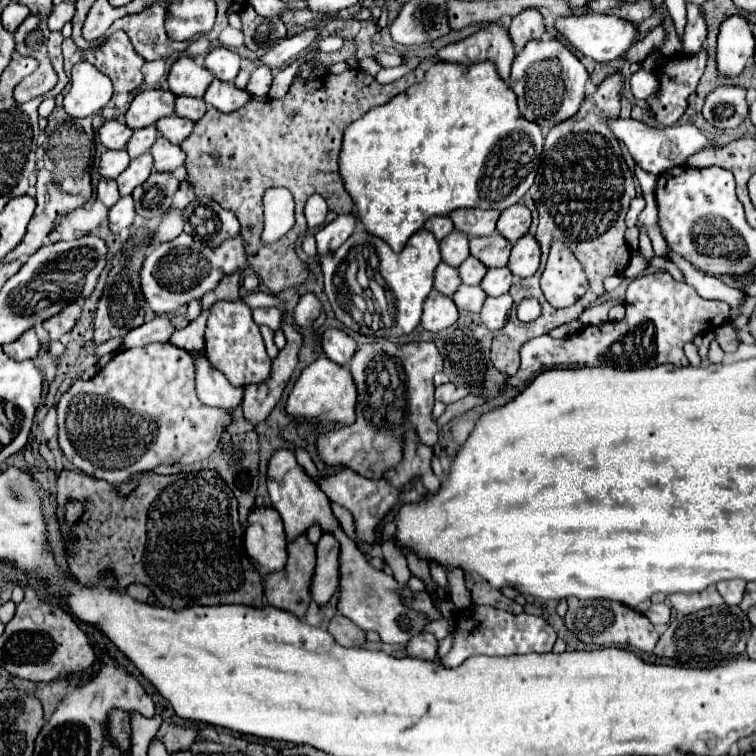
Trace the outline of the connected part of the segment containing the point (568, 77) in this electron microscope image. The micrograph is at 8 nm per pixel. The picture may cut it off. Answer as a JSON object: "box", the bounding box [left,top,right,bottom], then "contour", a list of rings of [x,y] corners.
{"box":[510,41,588,131],"contour":[[[530,41],[514,59],[510,89],[516,93],[518,109],[528,119],[538,123],[542,131],[552,129],[560,121],[574,117],[584,101],[584,87],[588,83],[588,71],[580,59],[560,41]]]}

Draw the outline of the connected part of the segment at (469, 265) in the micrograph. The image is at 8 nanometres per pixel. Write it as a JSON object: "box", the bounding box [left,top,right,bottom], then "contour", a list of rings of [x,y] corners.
{"box":[458,255,488,285],"contour":[[[472,255],[458,267],[458,273],[460,273],[460,279],[462,279],[464,285],[480,285],[480,281],[486,275],[486,271],[488,269]]]}

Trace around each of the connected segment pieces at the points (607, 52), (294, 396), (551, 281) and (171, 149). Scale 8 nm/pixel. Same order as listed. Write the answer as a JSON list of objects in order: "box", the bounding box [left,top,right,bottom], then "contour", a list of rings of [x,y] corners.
[{"box":[554,13,636,63],"contour":[[[584,13],[584,15],[566,15],[558,17],[554,21],[554,29],[558,35],[562,35],[574,49],[578,49],[584,57],[594,59],[596,63],[610,63],[616,57],[624,55],[636,35],[636,25],[622,21],[618,17],[610,15],[596,15],[596,13]]]},{"box":[286,357,356,425],"contour":[[[318,357],[312,365],[308,365],[300,377],[296,379],[288,401],[286,401],[286,413],[292,419],[318,419],[320,423],[340,423],[340,425],[352,425],[356,421],[354,415],[356,405],[356,385],[346,367],[340,367],[332,363],[328,357]]]},{"box":[540,241,586,309],"contour":[[[552,241],[540,285],[548,303],[556,309],[570,307],[586,293],[586,273],[564,241]]]},{"box":[150,137,184,173],"contour":[[[158,137],[158,141],[150,147],[150,153],[154,157],[154,171],[168,171],[172,173],[174,169],[184,165],[184,155],[178,145],[172,145],[164,137]]]}]

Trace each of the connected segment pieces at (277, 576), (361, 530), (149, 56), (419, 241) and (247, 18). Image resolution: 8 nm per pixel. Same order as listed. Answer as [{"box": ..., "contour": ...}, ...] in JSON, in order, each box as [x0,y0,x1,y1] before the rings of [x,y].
[{"box":[264,535,316,619],"contour":[[[302,535],[288,543],[288,563],[282,571],[270,573],[264,595],[272,607],[304,619],[310,605],[310,579],[316,563],[316,547]]]},{"box":[316,467,402,543],"contour":[[[348,467],[344,471],[334,473],[334,475],[320,477],[316,483],[328,495],[328,499],[332,503],[338,503],[338,505],[346,507],[352,513],[354,527],[356,527],[356,537],[360,541],[366,541],[366,543],[376,541],[376,529],[382,525],[384,517],[394,509],[394,505],[400,499],[400,493],[402,493],[402,489],[390,485],[386,479],[378,479],[378,481],[376,479],[366,479],[366,477],[354,473],[354,469],[348,469]]]},{"box":[105,1,188,61],"contour":[[[154,1],[154,5],[150,5],[148,9],[116,20],[105,33],[105,39],[110,37],[112,32],[123,30],[128,33],[136,53],[142,55],[146,61],[166,59],[174,51],[184,51],[188,43],[176,43],[166,35],[164,17],[166,1]]]},{"box":[322,229,440,335],"contour":[[[420,229],[418,233],[414,233],[414,235],[410,237],[410,241],[406,243],[406,247],[404,247],[402,253],[394,253],[394,251],[388,247],[388,243],[384,243],[382,239],[378,239],[378,237],[374,237],[374,235],[366,233],[366,231],[356,231],[338,251],[326,255],[326,257],[322,259],[326,295],[328,295],[328,301],[330,301],[332,309],[334,309],[334,313],[336,313],[336,319],[338,319],[340,323],[344,323],[344,325],[354,325],[354,319],[342,315],[342,313],[346,313],[346,311],[342,311],[340,305],[338,305],[338,299],[336,299],[338,293],[336,293],[334,283],[332,283],[332,277],[334,277],[334,273],[336,273],[338,265],[340,265],[342,261],[346,261],[348,251],[354,249],[354,247],[358,247],[358,245],[372,245],[372,247],[376,249],[376,255],[378,255],[378,259],[380,259],[380,275],[384,277],[388,289],[390,289],[392,295],[396,297],[397,316],[396,325],[392,327],[392,335],[408,335],[408,333],[412,333],[414,327],[420,323],[422,305],[424,305],[424,299],[428,297],[428,293],[432,291],[434,269],[436,269],[438,263],[440,263],[440,249],[438,249],[436,237],[434,237],[430,231]]]},{"box":[240,5,286,51],"contour":[[[250,5],[240,11],[244,45],[250,51],[272,49],[280,39],[286,37],[286,27],[280,17],[260,17]]]}]

